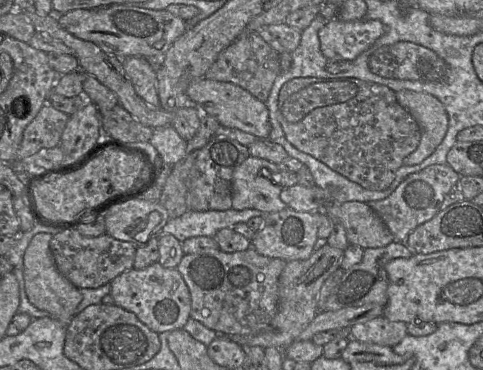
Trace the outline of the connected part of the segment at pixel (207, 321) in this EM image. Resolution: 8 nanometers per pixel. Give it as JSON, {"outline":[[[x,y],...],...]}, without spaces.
{"outline":[[[252,247],[237,252],[217,249],[184,254],[176,269],[190,292],[190,318],[220,335],[255,335],[265,331],[277,312],[279,277],[286,263],[261,255]]]}

